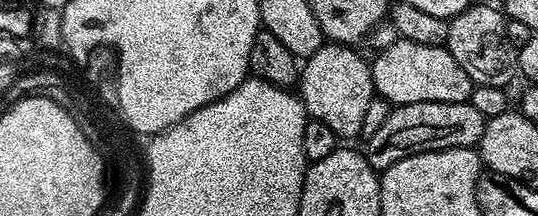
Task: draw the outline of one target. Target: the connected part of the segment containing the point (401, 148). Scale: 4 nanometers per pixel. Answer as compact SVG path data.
M403 103L390 110L387 121L364 140L363 154L373 170L386 171L395 161L428 151L456 147L476 148L487 120L469 103Z

